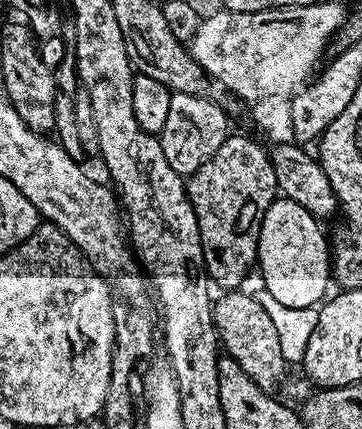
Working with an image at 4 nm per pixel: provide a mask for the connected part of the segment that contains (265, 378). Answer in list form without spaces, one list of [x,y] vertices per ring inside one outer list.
[[[230,289],[213,300],[214,330],[218,332],[221,350],[229,358],[237,361],[252,377],[252,381],[261,391],[274,393],[286,379],[288,364],[283,351],[280,350],[280,337],[276,334],[276,325],[272,325],[272,317],[264,313],[264,305],[254,299],[253,294],[242,289]]]

